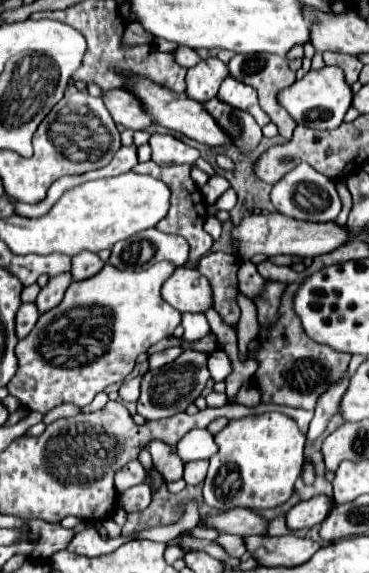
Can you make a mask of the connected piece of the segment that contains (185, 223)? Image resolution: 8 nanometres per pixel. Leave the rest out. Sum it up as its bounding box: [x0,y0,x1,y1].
[133,161,213,263]

